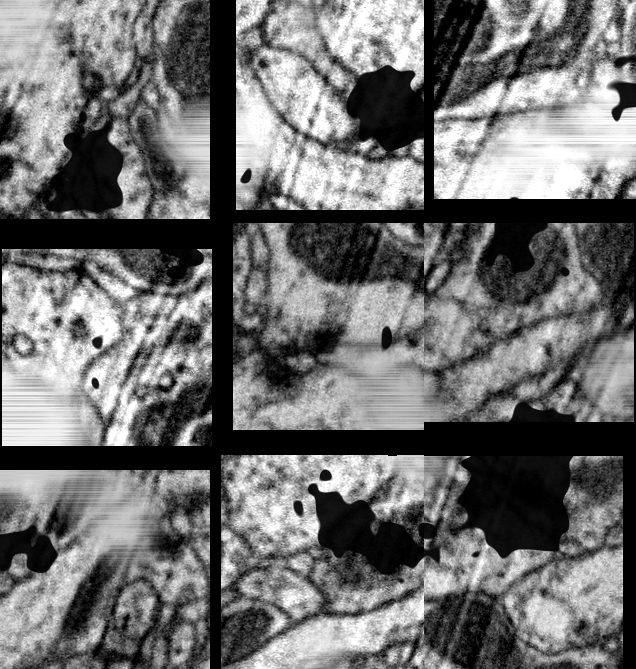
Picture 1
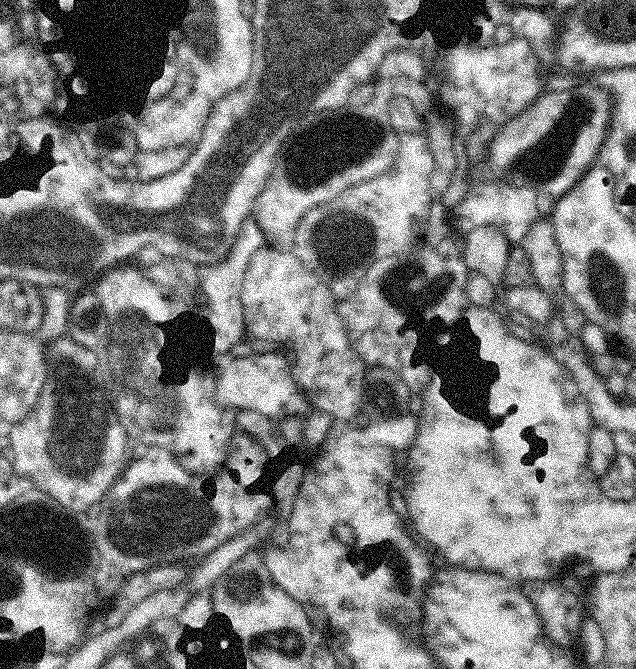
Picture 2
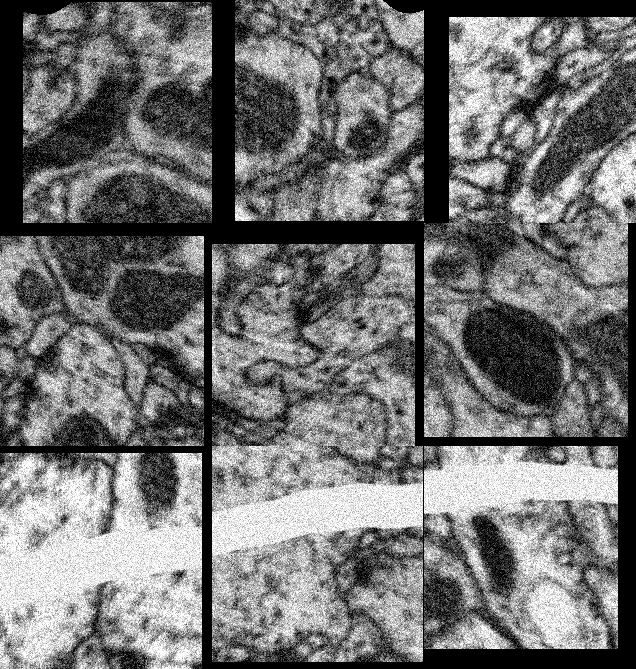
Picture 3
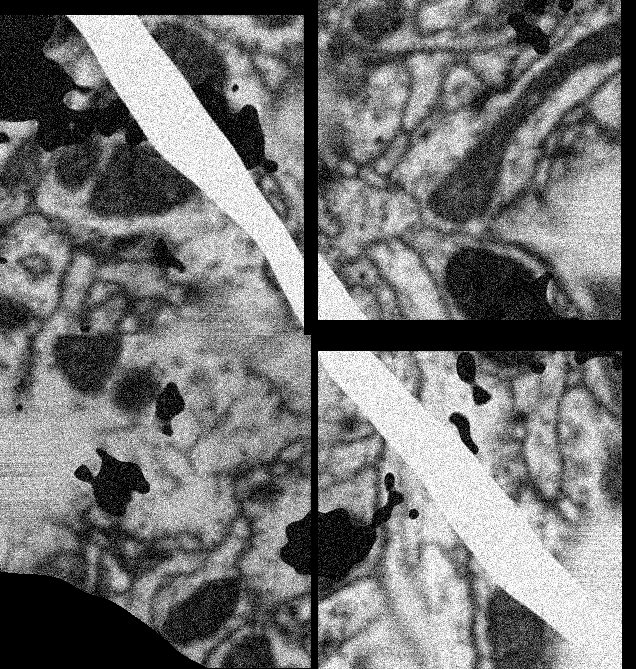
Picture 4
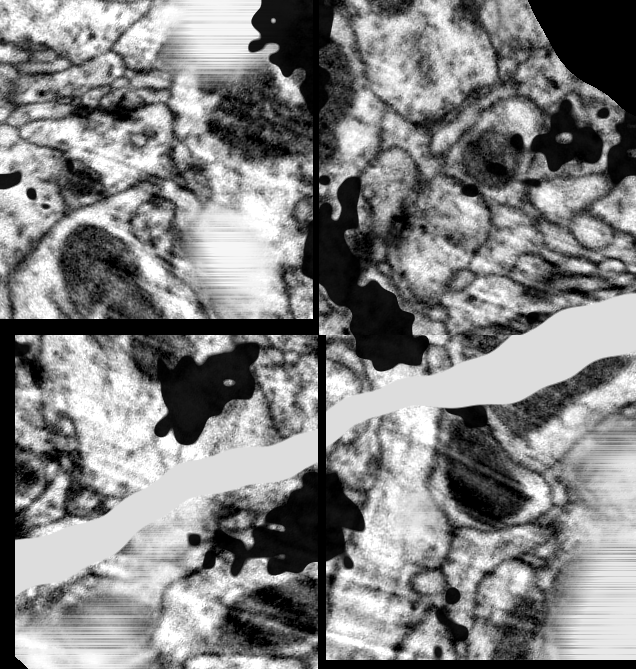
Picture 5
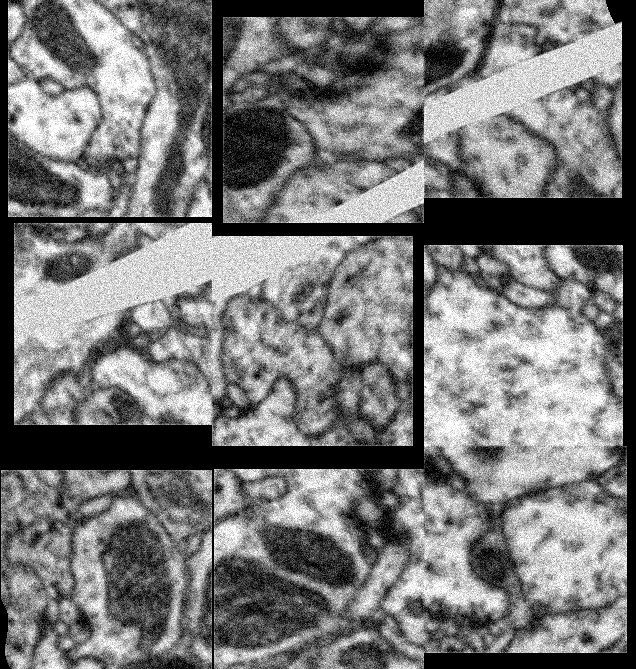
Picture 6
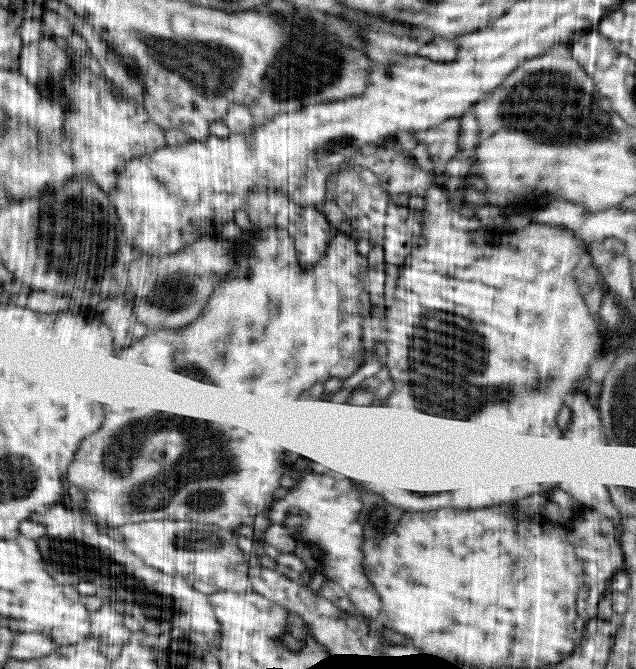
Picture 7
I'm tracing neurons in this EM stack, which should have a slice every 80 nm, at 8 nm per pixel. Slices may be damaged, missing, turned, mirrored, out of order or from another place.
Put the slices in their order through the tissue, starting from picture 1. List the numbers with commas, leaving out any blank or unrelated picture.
1, 7, 5, 4, 3, 6, 2

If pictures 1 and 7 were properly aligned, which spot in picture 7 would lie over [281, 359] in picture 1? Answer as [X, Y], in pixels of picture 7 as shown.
[489, 224]

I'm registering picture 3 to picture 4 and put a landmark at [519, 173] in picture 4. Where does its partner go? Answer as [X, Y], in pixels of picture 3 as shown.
[513, 236]

